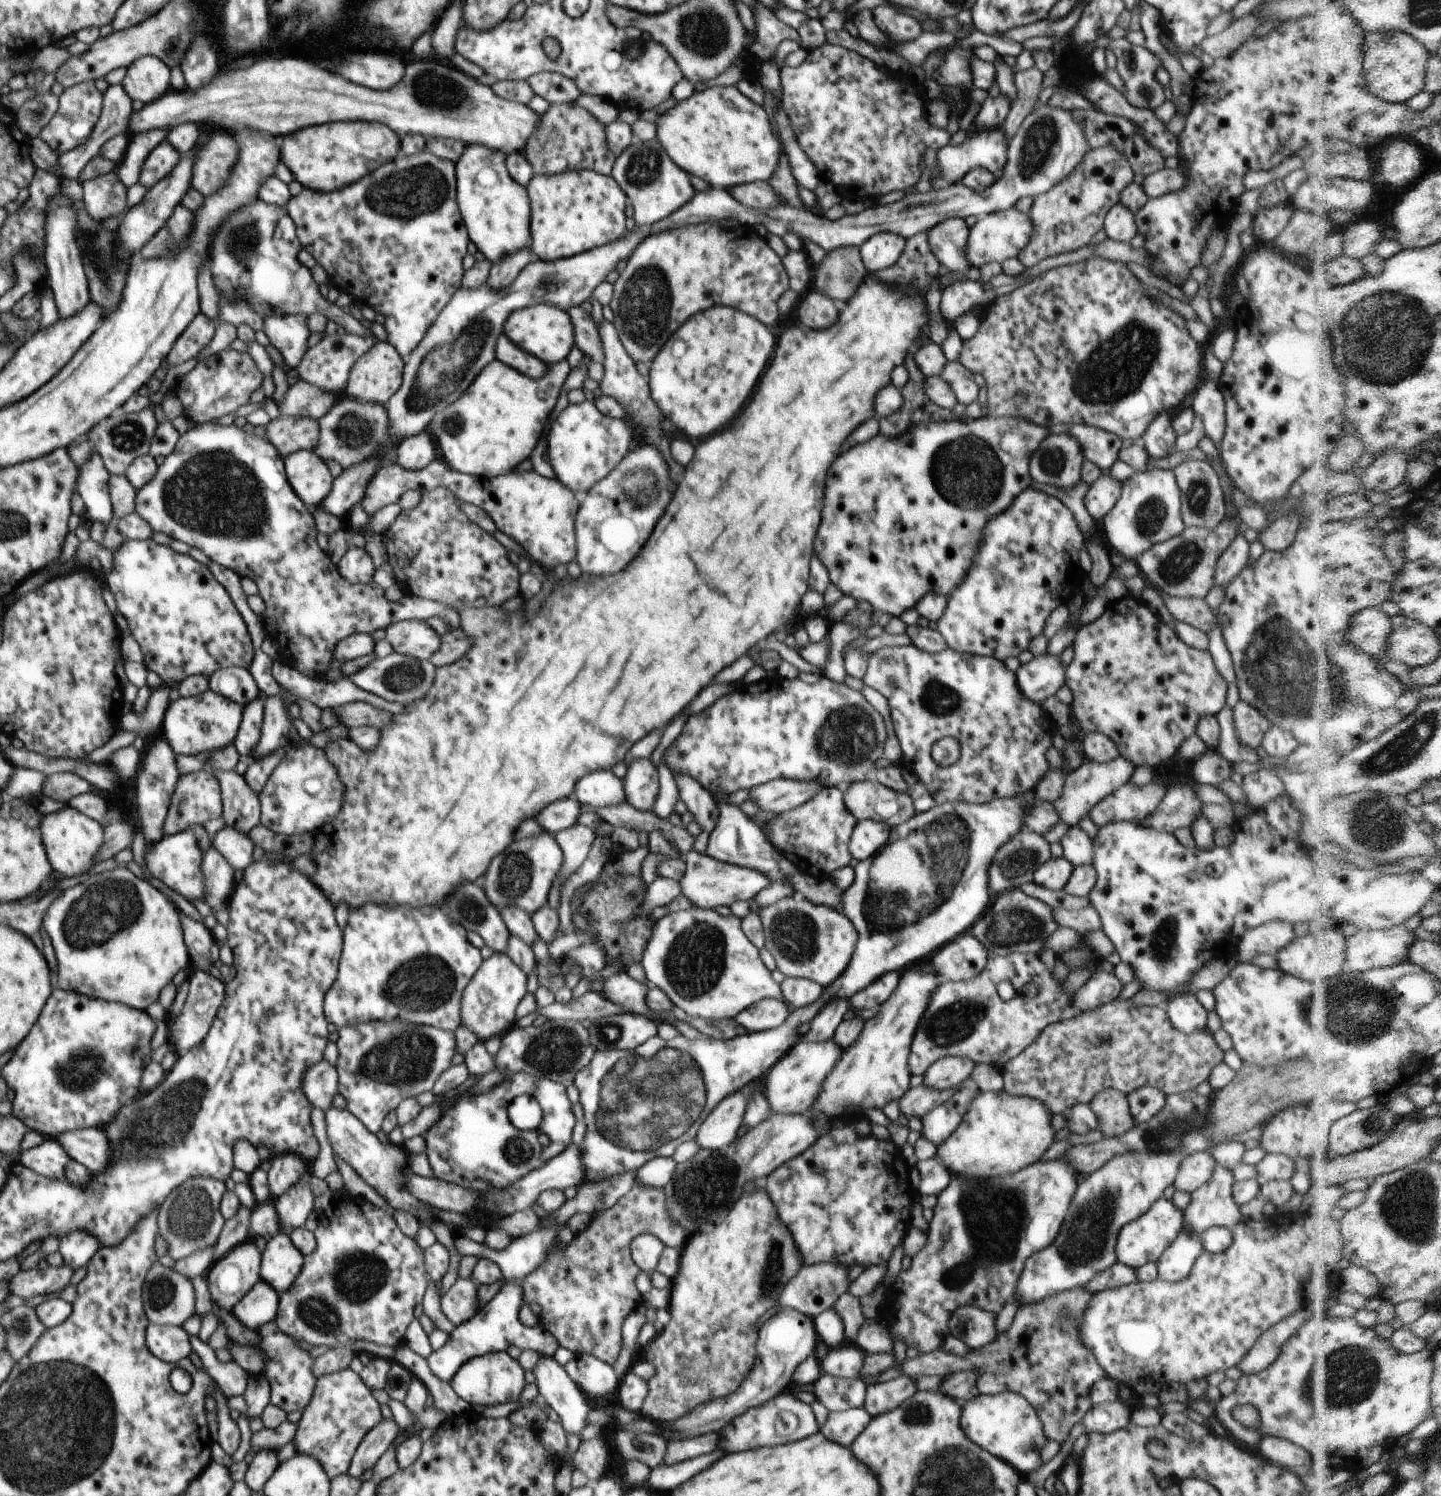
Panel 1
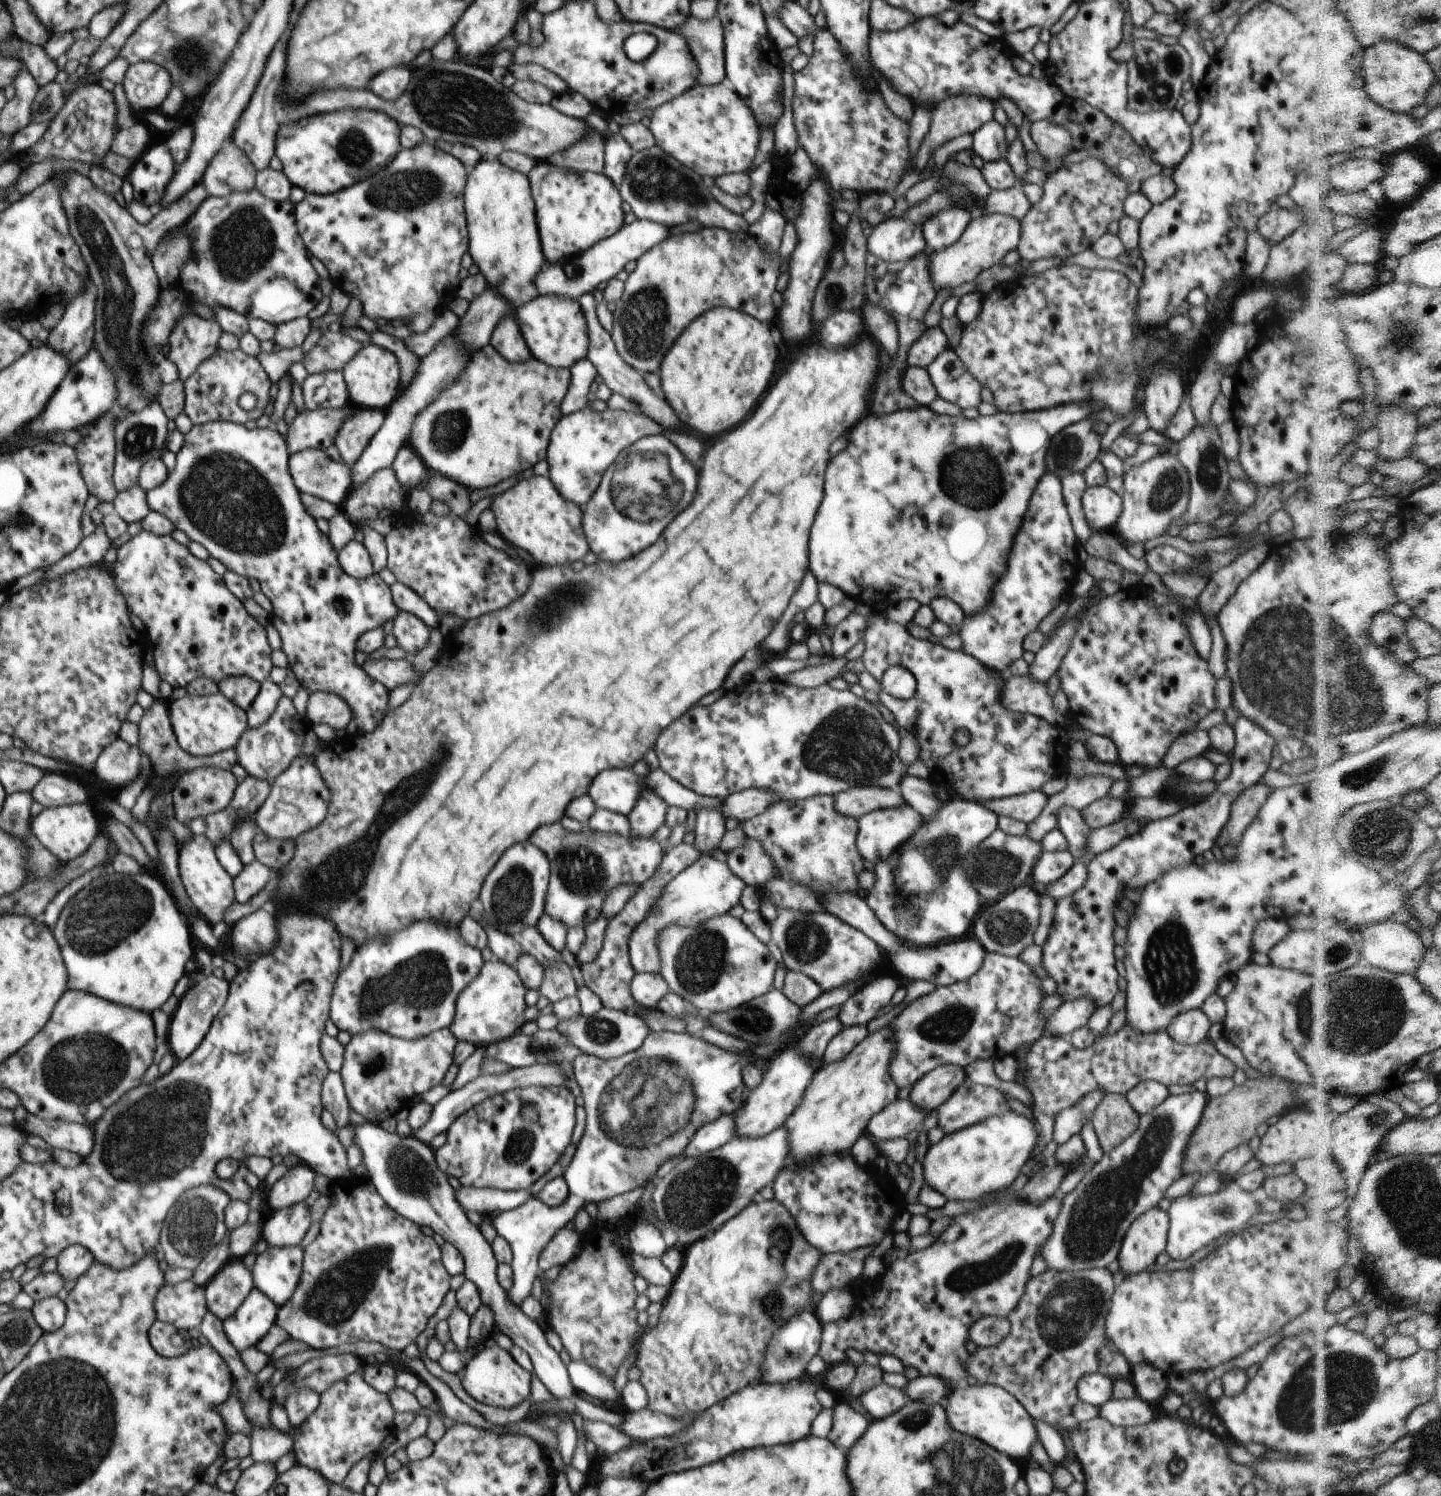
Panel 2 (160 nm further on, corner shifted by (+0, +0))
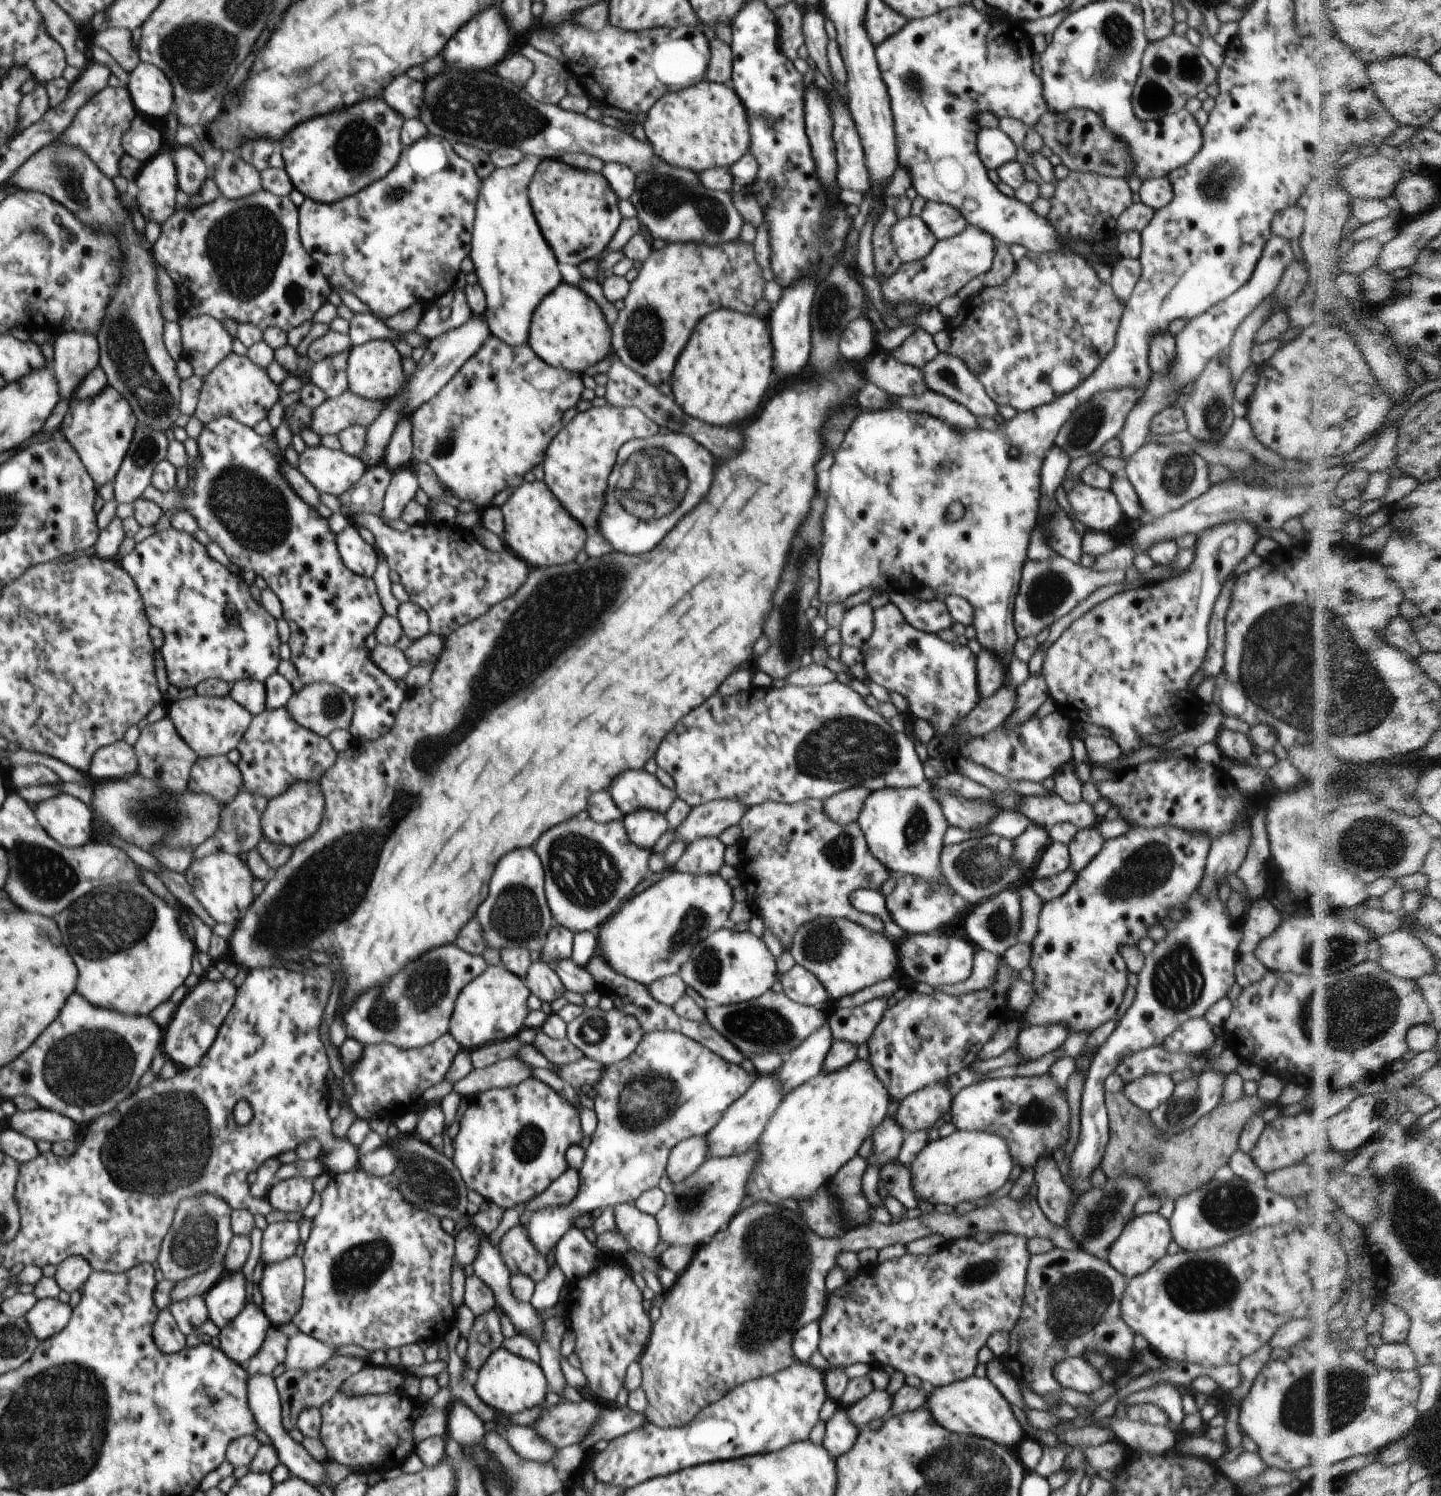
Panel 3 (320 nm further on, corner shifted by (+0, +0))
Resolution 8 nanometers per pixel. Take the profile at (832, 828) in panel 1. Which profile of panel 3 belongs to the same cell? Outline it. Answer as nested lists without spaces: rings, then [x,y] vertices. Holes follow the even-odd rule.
[[[806,799],[802,803],[777,803],[766,801],[748,808],[740,819],[742,830],[741,880],[746,890],[745,902],[754,914],[762,918],[764,928],[780,940],[783,950],[790,951],[797,928],[818,917],[845,918],[865,926],[868,930],[882,933],[886,922],[879,916],[856,910],[850,904],[850,893],[858,889],[880,892],[883,882],[892,877],[892,872],[871,853],[858,822],[842,827],[830,820],[819,799]]]

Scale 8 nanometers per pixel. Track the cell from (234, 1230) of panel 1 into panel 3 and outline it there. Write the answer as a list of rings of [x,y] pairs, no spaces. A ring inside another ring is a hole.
[[[223,1260],[208,1268],[207,1271],[195,1274],[193,1277],[177,1282],[174,1292],[171,1294],[172,1301],[181,1301],[191,1296],[204,1296],[211,1286],[214,1286],[225,1273]]]

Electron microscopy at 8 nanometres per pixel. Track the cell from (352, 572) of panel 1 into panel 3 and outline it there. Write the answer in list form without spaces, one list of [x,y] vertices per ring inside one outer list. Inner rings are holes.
[[[350,523],[336,535],[337,549],[343,563],[352,572],[372,577],[377,567],[377,553],[374,547],[358,533],[357,525]]]

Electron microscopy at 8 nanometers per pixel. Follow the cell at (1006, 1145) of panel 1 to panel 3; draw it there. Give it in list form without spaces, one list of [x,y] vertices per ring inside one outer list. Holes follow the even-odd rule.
[[[957,1130],[947,1137],[940,1137],[928,1143],[910,1163],[911,1187],[917,1201],[930,1202],[932,1206],[950,1205],[955,1207],[960,1203],[979,1201],[983,1196],[996,1192],[1009,1180],[1010,1172],[1014,1167],[1009,1154],[1007,1142],[997,1134],[984,1131]]]

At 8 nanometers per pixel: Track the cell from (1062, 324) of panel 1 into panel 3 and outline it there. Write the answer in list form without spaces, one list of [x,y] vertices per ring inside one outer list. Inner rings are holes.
[[[1028,251],[1024,257],[1017,262],[1017,269],[1010,278],[1006,279],[1004,284],[997,287],[986,287],[982,289],[979,295],[974,296],[969,301],[962,303],[959,314],[962,314],[960,320],[952,320],[950,328],[950,346],[947,352],[953,357],[958,357],[966,363],[966,366],[972,371],[972,374],[982,383],[988,396],[1000,406],[1012,406],[1017,411],[1029,411],[1037,409],[1039,406],[1050,404],[1053,397],[1060,396],[1072,389],[1075,389],[1082,381],[1085,381],[1100,364],[1100,361],[1112,350],[1115,345],[1115,334],[1118,330],[1119,320],[1122,316],[1125,306],[1115,295],[1113,288],[1109,284],[1100,281],[1098,274],[1088,260],[1074,253],[1031,253]]]

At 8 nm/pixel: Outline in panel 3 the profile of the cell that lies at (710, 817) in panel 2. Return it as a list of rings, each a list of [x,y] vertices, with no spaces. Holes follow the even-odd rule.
[[[698,837],[689,842],[675,867],[691,875],[716,875],[724,862],[727,846],[719,838]]]

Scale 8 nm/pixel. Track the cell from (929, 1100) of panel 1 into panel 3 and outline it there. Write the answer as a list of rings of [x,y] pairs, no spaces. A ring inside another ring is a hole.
[[[892,1115],[885,1117],[871,1137],[873,1148],[872,1154],[866,1159],[868,1166],[896,1161],[906,1136]]]

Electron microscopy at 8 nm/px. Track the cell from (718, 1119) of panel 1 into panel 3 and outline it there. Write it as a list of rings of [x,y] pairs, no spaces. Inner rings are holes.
[[[705,1136],[690,1137],[680,1141],[670,1151],[665,1174],[671,1182],[679,1183],[688,1178],[707,1160]]]

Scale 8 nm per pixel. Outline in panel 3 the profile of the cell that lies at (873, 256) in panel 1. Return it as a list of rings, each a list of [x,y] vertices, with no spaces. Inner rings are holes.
[[[921,217],[898,219],[891,230],[893,246],[902,263],[922,260],[930,254],[937,238]]]

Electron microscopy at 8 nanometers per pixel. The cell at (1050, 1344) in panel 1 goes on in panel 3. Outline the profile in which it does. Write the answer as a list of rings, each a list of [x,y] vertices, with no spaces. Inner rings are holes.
[[[1052,1247],[1044,1254],[1032,1255],[1027,1270],[1024,1302],[1018,1322],[1009,1332],[1008,1350],[998,1359],[1013,1374],[1017,1382],[1024,1381],[1042,1398],[1057,1393],[1062,1386],[1056,1380],[1053,1366],[1068,1357],[1084,1357],[1088,1351],[1102,1351],[1121,1364],[1121,1370],[1136,1356],[1133,1330],[1121,1317],[1121,1298],[1127,1279],[1107,1259],[1101,1259],[1086,1251],[1069,1251]]]

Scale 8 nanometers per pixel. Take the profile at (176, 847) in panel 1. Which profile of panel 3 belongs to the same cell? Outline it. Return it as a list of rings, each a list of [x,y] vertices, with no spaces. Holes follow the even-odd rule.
[[[214,853],[193,860],[184,872],[196,898],[218,923],[235,924],[255,899],[252,891],[255,876],[248,869],[248,865],[249,863],[242,861],[238,855]]]

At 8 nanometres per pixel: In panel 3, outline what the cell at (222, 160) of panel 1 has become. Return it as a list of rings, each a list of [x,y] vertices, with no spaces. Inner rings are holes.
[[[223,152],[222,161],[215,164],[213,179],[226,199],[242,199],[261,191],[261,172],[248,164],[238,152]]]

